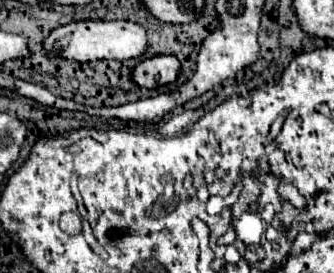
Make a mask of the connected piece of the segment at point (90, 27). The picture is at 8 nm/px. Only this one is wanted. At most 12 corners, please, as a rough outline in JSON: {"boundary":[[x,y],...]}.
{"boundary":[[71,22],[45,40],[67,38],[75,62],[137,58],[149,46],[137,22]]}

